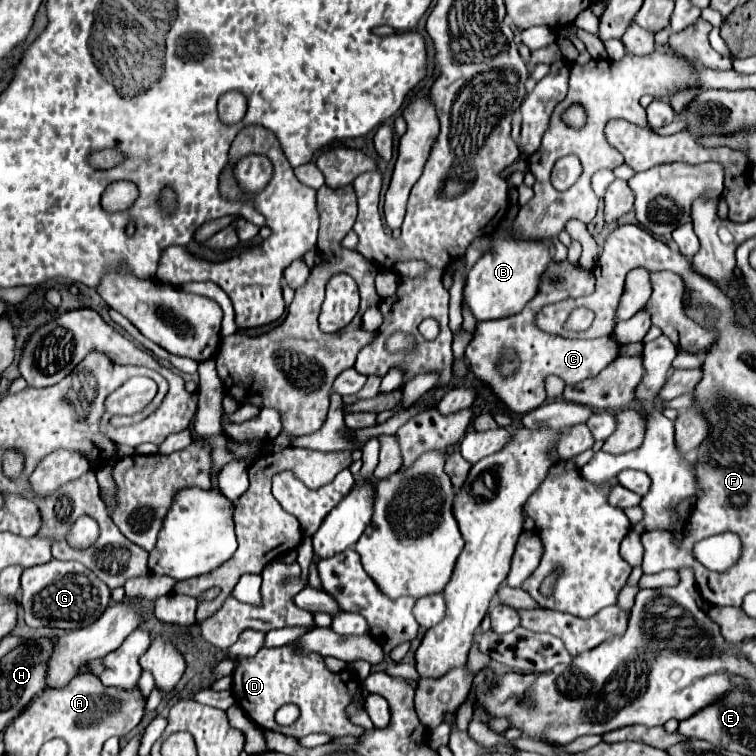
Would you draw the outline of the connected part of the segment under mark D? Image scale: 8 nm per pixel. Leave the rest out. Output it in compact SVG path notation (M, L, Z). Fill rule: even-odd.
M290 646L282 648L262 648L254 658L240 658L232 676L232 694L236 704L256 722L260 728L274 730L286 736L302 738L312 732L328 732L334 738L360 736L364 728L354 726L346 716L346 706L360 682L346 672L330 672L318 654L294 654ZM284 704L296 704L300 708L300 718L292 726L278 726L274 714Z

